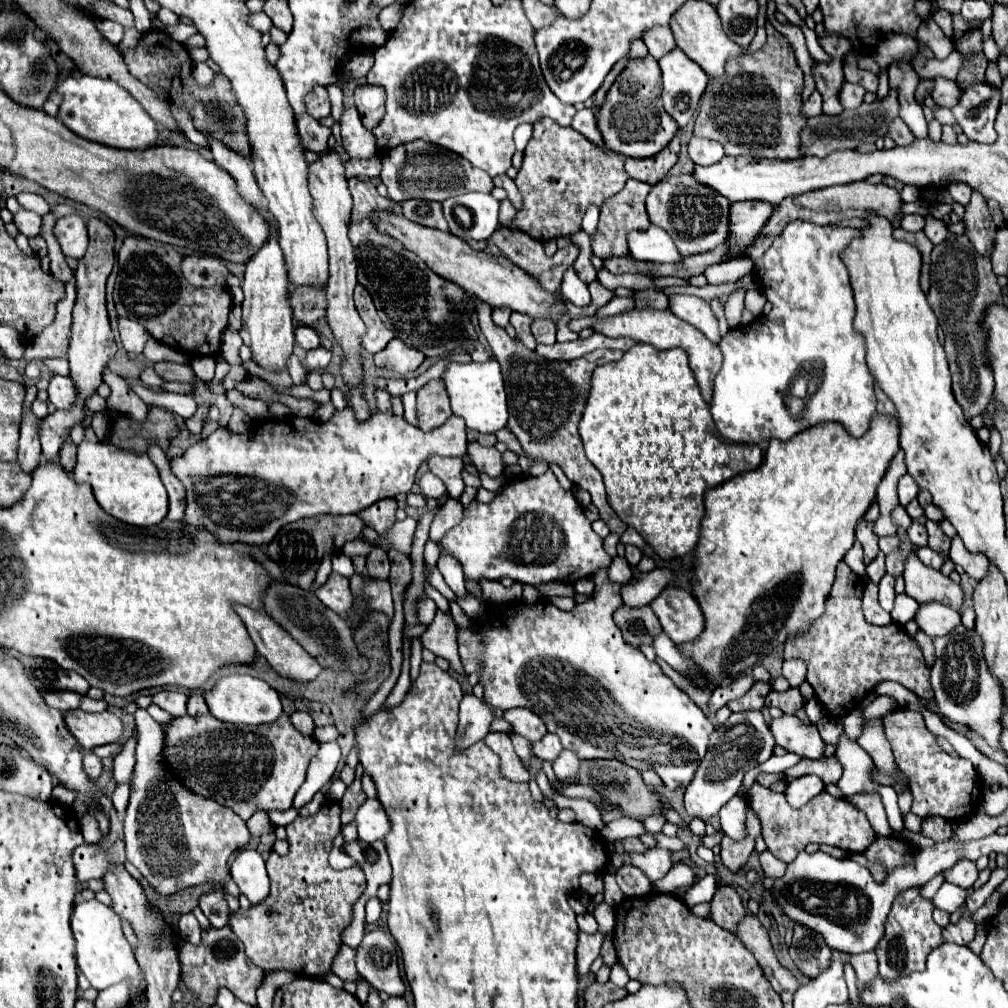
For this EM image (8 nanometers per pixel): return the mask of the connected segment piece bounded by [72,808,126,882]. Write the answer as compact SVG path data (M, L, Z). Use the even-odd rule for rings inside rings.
M112 808L110 816L110 834L104 842L98 844L80 844L80 848L72 850L72 862L76 868L76 876L80 882L88 882L92 878L102 878L106 874L108 864L122 864L124 856L124 832L122 818Z

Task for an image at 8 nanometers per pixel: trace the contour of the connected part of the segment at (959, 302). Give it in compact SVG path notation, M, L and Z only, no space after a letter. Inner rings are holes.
M950 234L942 244L932 250L932 286L928 292L928 304L932 306L940 328L946 336L944 352L952 372L952 390L956 402L962 406L966 420L980 416L994 392L994 376L988 368L986 360L986 336L980 330L980 320L984 310L1000 300L1000 286L996 282L996 274L992 272L990 258L974 256L972 244L966 236Z

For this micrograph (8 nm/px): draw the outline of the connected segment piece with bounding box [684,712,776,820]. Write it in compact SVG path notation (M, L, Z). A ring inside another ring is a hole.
M744 712L744 714L730 714L724 726L716 728L712 732L712 738L708 742L708 752L704 760L700 762L700 770L696 770L696 776L692 784L688 784L684 792L684 804L686 812L692 818L708 820L710 816L718 814L718 810L736 796L742 778L748 770L756 768L758 764L766 762L774 754L774 736L768 730L768 724L762 716L762 712Z

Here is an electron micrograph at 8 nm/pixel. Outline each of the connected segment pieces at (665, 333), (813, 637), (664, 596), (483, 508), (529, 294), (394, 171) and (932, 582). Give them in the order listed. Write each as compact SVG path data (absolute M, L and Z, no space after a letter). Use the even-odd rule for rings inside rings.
M650 308L628 310L624 314L614 316L614 318L598 320L594 330L602 332L610 338L628 336L628 338L634 338L636 342L652 344L658 350L668 350L668 348L674 348L674 346L686 350L688 364L694 370L694 378L698 382L702 398L710 404L710 400L712 400L712 380L716 378L716 374L722 368L722 352L720 352L718 344L712 344L702 332L696 332L696 328L692 328L690 324L684 324L684 320L680 320L678 316L672 316L672 312L668 312L668 310L650 310Z
M846 562L838 564L832 592L826 600L826 612L812 622L810 632L800 640L800 658L808 664L806 682L814 688L816 700L828 716L840 718L860 706L860 702L886 680L900 682L918 698L930 700L930 668L926 668L920 646L898 624L874 626L862 614L862 594L866 580L856 576ZM810 656L814 662L810 662Z
M668 586L650 606L674 644L692 642L704 630L704 614L686 590Z
M552 470L540 476L512 478L490 504L474 500L462 522L442 538L442 550L460 560L466 578L500 580L508 576L532 586L550 580L574 584L612 562L574 492L564 490Z
M380 212L380 216L376 216L372 224L376 224L378 232L384 232L386 236L398 240L404 248L408 248L408 252L414 252L432 272L446 280L452 280L454 284L460 284L460 288L488 302L492 308L512 308L532 318L558 318L564 312L564 302L556 302L554 294L544 292L538 280L516 268L510 260L472 250L464 240L456 238L450 232L440 232L436 228L416 224L396 212Z
M414 140L410 144L390 150L382 158L382 164L384 166L382 166L380 180L388 188L388 198L394 202L404 202L410 198L444 202L464 192L486 192L488 194L494 188L492 178L484 170L474 168L462 156L454 152L444 152L440 146L428 144L424 140Z
M918 556L908 558L906 568L904 568L904 580L906 580L906 594L918 600L918 604L940 602L954 610L962 608L964 592L960 584L952 582L940 570L924 566L918 560Z

